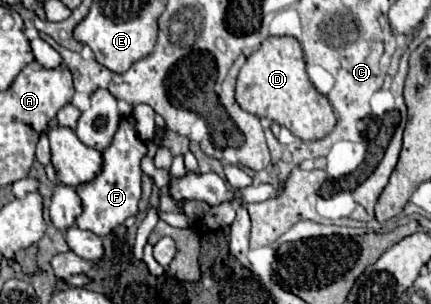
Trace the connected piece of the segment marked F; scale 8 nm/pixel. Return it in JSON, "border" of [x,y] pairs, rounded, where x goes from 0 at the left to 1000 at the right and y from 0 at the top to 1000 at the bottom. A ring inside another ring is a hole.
{"border":[[[288,382],[278,421],[260,461],[260,474],[237,500],[241,546],[237,566],[204,605],[176,618],[181,645],[190,651],[195,697],[181,711],[176,737],[190,757],[209,757],[223,776],[251,776],[269,743],[278,743],[297,711],[320,704],[320,658],[325,658],[325,526],[339,507],[334,467],[320,454],[311,421],[311,388]]]}

